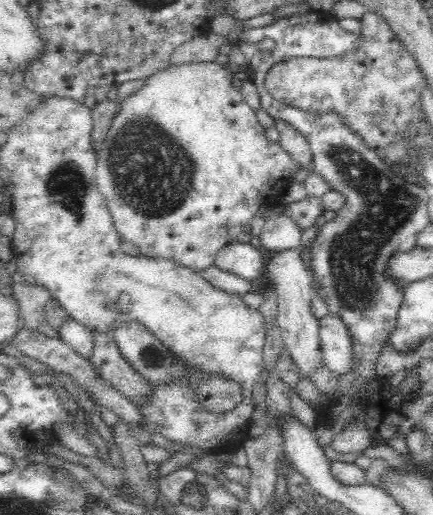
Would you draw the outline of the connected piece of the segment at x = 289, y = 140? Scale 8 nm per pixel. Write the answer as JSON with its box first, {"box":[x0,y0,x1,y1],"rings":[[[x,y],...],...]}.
{"box":[274,119,313,168],"rings":[[[274,119],[274,127],[279,133],[278,143],[290,152],[294,162],[308,168],[313,163],[308,140],[292,124],[282,119]]]}

